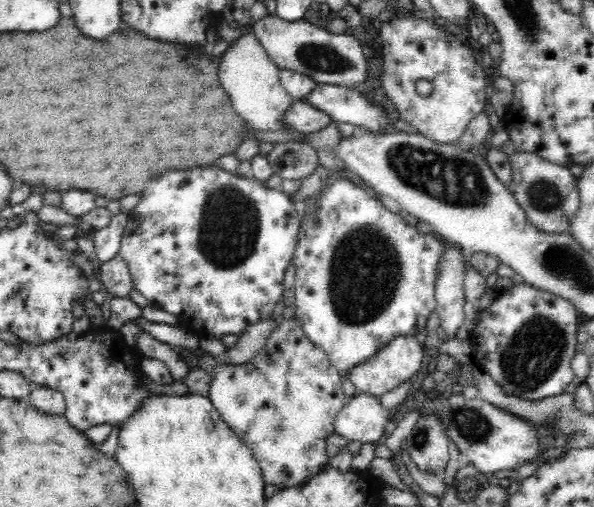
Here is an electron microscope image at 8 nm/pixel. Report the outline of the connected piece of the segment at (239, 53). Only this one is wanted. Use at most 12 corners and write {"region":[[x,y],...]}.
{"region":[[252,33],[219,57],[219,81],[253,129],[283,131],[293,100]]}

